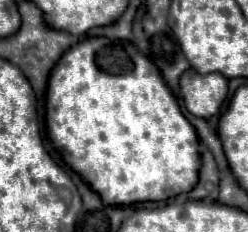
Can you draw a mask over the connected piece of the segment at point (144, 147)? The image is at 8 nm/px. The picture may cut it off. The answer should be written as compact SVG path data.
M87 38L79 44L75 44L73 48L69 48L61 60L55 64L55 68L51 70L49 76L49 86L47 86L47 132L49 138L53 142L53 146L61 152L63 160L69 162L69 166L79 172L89 184L91 188L101 196L101 200L105 204L111 206L127 206L133 202L145 202L145 200L169 200L177 194L189 192L197 180L199 180L199 168L201 168L201 154L199 154L199 138L195 134L195 128L189 124L189 120L183 116L175 96L171 94L171 90L165 86L163 76L159 72L159 68L155 68L155 64L151 64L151 60L147 56L143 56L131 42L127 40L111 40L111 38Z

